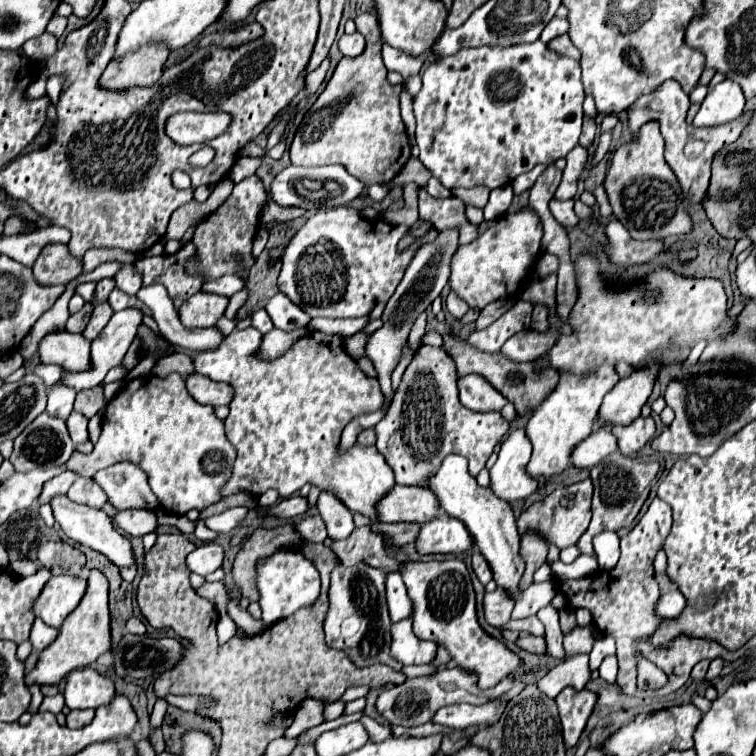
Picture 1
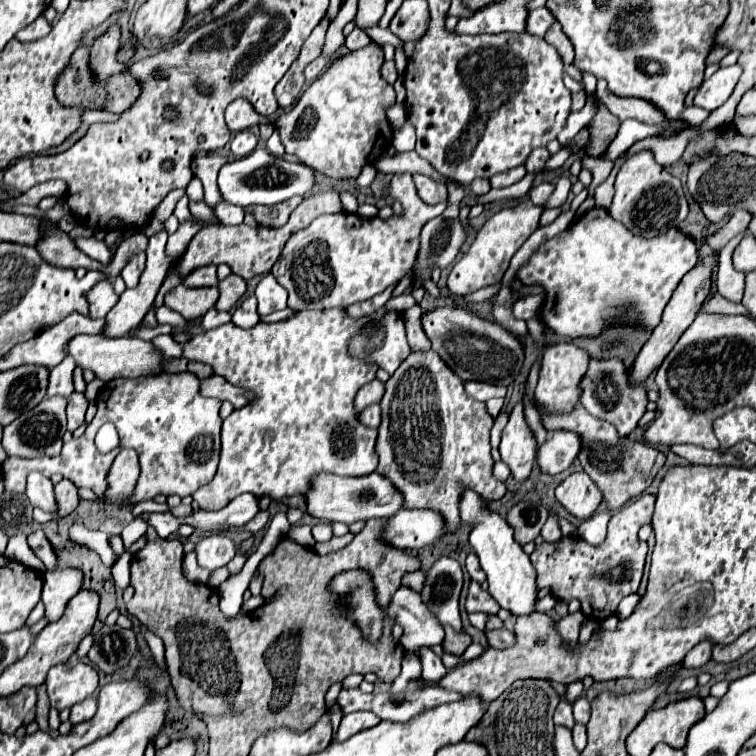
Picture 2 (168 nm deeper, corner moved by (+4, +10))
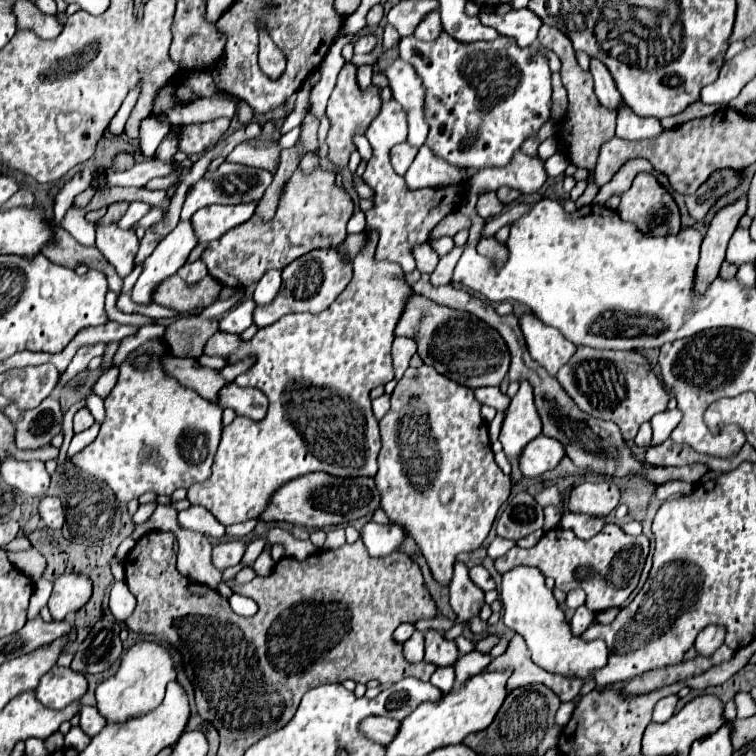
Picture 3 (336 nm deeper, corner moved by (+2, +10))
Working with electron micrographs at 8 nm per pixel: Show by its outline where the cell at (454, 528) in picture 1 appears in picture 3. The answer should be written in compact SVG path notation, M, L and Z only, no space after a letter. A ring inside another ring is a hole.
M367 522L361 530L365 548L371 556L385 556L403 544L403 540L409 536L407 530L401 526L389 522L389 524L377 524L377 522Z

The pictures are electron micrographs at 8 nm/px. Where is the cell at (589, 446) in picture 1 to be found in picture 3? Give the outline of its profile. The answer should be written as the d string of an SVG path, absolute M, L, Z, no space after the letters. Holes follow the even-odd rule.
M541 434L523 450L523 454L519 458L519 468L521 468L523 476L537 478L537 476L553 470L555 466L559 466L559 462L563 458L565 458L563 446L559 446L559 442Z

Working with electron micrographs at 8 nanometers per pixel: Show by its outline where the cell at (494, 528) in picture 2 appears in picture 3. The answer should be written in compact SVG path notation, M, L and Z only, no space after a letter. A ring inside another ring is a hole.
M515 566L501 574L501 602L503 602L503 622L517 634L521 634L529 646L531 658L535 664L543 666L549 672L559 672L563 676L579 676L585 680L581 694L587 694L595 688L591 672L605 666L607 646L603 640L583 642L579 636L573 636L565 614L553 598L551 590L545 586L545 576L535 566Z

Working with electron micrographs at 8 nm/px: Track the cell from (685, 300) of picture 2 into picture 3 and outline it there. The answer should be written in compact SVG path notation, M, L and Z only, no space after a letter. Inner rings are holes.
M741 198L731 206L725 206L713 220L701 244L701 260L695 270L695 296L703 296L707 286L719 276L719 268L725 260L725 250L731 234L737 228L739 218L745 214L747 200Z

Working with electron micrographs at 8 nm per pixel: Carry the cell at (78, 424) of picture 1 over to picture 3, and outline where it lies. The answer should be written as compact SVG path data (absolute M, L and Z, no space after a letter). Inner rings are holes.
M81 408L81 410L77 410L77 414L75 414L75 418L73 418L73 428L75 428L75 432L83 432L83 430L87 430L91 424L93 424L93 414L89 412L89 408Z

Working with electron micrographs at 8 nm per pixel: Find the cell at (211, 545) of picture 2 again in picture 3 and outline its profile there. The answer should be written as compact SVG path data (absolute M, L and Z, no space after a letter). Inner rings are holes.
M241 540L221 542L213 546L213 566L219 570L225 570L229 566L237 566L241 562L241 556L245 552L245 544Z

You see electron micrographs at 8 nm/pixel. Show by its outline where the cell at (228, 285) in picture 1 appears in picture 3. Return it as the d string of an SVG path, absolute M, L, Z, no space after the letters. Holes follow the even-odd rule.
M197 260L197 262L193 262L193 264L185 264L177 274L179 274L187 284L195 284L195 282L203 280L209 272L207 272L207 266L203 266L203 262Z

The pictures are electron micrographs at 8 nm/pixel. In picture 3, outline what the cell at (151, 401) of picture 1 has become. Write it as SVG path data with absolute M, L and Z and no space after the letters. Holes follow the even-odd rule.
M160 340L146 342L129 354L119 366L119 380L111 394L105 398L105 420L101 424L99 436L85 446L79 454L71 456L71 464L81 472L105 482L119 504L137 500L145 492L155 492L157 496L171 496L177 488L189 488L195 482L205 482L211 476L211 464L221 438L221 408L201 398L195 390L183 388L175 378L169 378L161 370L161 356L167 346ZM139 354L151 356L151 366L135 368L133 360Z

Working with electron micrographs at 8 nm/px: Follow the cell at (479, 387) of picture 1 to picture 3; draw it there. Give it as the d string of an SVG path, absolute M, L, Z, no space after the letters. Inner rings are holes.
M483 386L479 390L473 390L475 392L475 398L481 402L481 404L487 404L487 406L493 406L495 410L505 410L509 406L509 398L497 388L497 386Z

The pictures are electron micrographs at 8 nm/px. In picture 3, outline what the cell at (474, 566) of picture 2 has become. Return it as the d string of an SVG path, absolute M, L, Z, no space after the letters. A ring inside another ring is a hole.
M479 564L479 566L473 566L473 568L469 570L469 578L471 578L483 592L495 588L495 580L493 580L491 574L487 572L487 568L481 566L481 564Z

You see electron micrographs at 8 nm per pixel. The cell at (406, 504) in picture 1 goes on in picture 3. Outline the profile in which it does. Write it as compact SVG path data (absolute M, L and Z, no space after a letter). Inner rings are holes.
M311 472L287 482L275 494L261 520L285 520L295 526L323 528L353 522L379 508L379 490L375 478L337 478L325 472Z

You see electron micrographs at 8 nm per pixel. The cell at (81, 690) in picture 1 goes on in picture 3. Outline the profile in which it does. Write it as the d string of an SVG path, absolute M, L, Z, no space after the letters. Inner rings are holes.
M55 666L51 668L37 686L35 694L39 702L47 708L61 710L69 706L71 702L81 700L81 696L87 692L87 678L85 674L79 674L71 668Z

